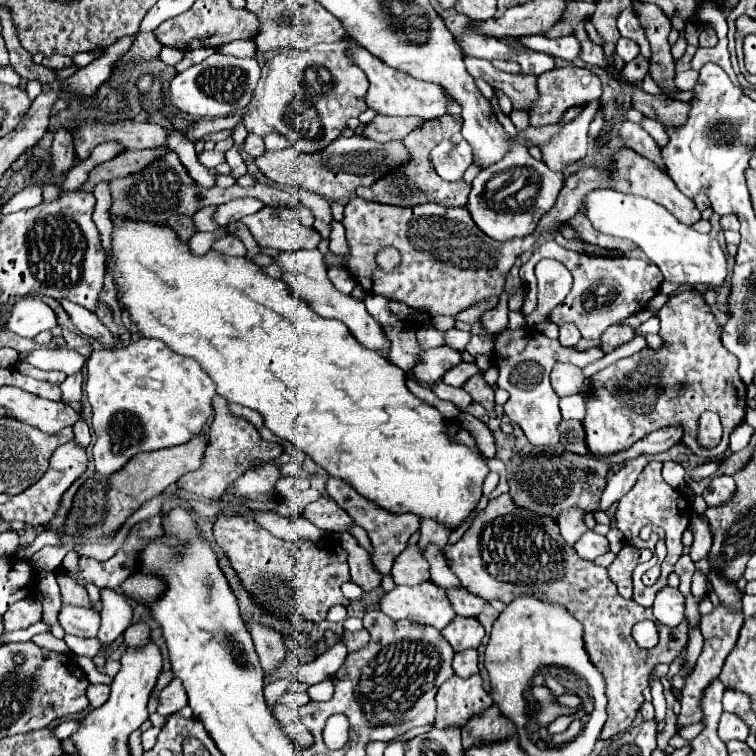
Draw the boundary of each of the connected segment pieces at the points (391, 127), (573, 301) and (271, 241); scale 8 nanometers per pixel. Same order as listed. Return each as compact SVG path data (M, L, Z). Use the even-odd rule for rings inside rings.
M375 115L375 119L365 125L363 135L375 139L377 143L387 143L393 139L403 139L407 133L413 129L421 127L425 121L421 117L385 117L385 115Z
M553 239L545 241L541 247L535 249L531 259L521 267L521 279L527 283L527 301L521 309L523 315L529 315L537 305L537 277L535 277L535 265L545 259L553 257L561 261L567 269L573 273L573 287L571 293L565 297L561 305L557 305L551 313L551 321L557 325L563 323L575 323L581 331L583 339L599 339L601 333L609 327L619 323L621 319L639 313L647 307L647 301L659 293L659 285L663 283L663 273L657 265L647 263L643 259L629 259L629 257L591 257L585 253L573 253L561 245L557 245Z
M263 207L261 213L243 217L259 247L273 247L279 251L299 251L299 249L313 249L317 247L321 235L315 229L303 227L289 209L277 207Z

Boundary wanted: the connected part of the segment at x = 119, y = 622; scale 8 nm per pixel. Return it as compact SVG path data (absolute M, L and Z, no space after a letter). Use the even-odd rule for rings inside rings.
M101 589L101 603L101 627L97 637L103 645L107 645L115 641L131 625L133 609L125 593L111 589Z

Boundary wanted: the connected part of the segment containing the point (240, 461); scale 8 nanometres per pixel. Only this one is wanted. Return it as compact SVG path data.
M221 395L213 397L213 409L215 409L215 417L211 423L211 431L209 431L209 445L207 451L203 455L203 463L199 469L185 473L179 481L177 487L185 489L189 493L195 493L199 497L209 497L209 499L219 499L225 489L231 485L231 481L235 481L239 475L243 475L251 463L255 461L271 461L275 457L279 457L283 451L279 445L265 445L263 439L259 437L257 429L243 417L237 417L229 411L229 403L227 399L223 399Z

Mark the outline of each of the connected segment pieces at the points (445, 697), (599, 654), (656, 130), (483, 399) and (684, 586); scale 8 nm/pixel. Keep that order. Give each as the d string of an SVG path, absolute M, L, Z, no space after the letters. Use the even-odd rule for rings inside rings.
M479 673L467 679L453 675L449 681L445 681L445 685L441 685L435 699L435 727L463 727L473 715L493 703L489 691L483 689L483 679Z
M507 493L491 499L457 543L445 545L445 557L461 585L487 601L501 599L509 603L513 595L527 593L529 589L529 593L565 605L569 613L583 623L587 653L607 681L609 705L607 723L601 731L603 739L623 733L633 723L643 703L641 691L649 685L651 669L659 663L671 663L687 643L687 617L677 629L669 629L655 621L651 608L619 597L605 567L577 557L577 551L563 541L551 517L541 517L517 507ZM645 619L655 621L659 627L659 643L653 649L641 649L631 637L631 627Z
M643 117L643 129L655 139L655 143L657 145L663 145L665 141L667 141L667 137L665 137L665 131L663 131L663 125L659 125L657 121L653 121L653 119L649 119L649 117Z
M481 373L469 377L469 381L465 381L463 389L465 389L477 403L481 403L487 411L493 411L493 407L495 407L495 401L493 401L493 387L489 387L489 385L485 383L485 379L483 379Z
M683 555L677 563L674 565L674 572L679 576L680 585L679 591L687 597L691 593L691 583L693 577L693 571L695 571L695 563L691 561L689 555Z

